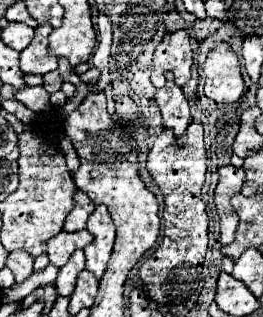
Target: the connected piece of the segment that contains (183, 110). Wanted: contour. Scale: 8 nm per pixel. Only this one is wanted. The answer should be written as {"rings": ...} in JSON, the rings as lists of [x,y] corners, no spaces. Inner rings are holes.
{"rings":[[[166,73],[166,85],[156,91],[156,103],[162,111],[164,127],[172,129],[176,137],[186,133],[186,127],[190,125],[190,111],[188,111],[188,101],[182,95],[182,89],[174,83],[172,73]]]}

